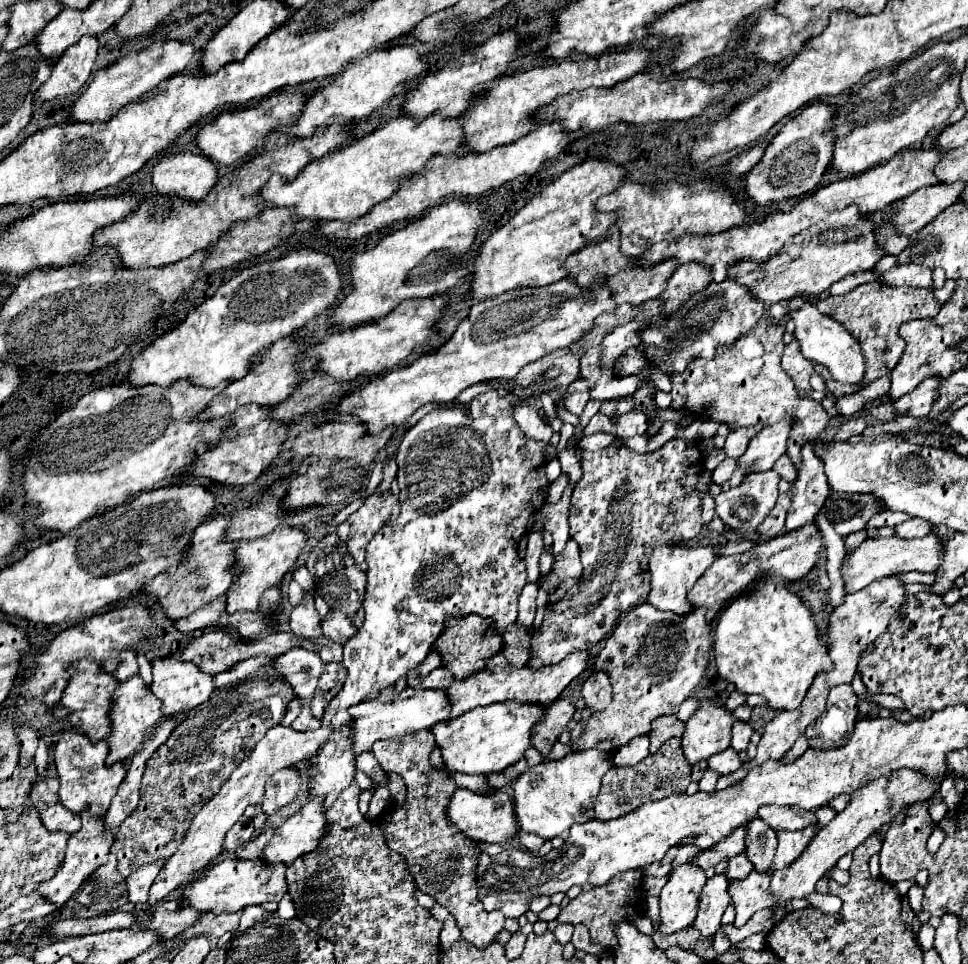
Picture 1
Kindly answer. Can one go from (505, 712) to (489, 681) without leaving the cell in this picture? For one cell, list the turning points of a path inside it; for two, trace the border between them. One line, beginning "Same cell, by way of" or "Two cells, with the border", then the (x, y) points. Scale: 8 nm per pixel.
Two cells, with the border (449, 718), (461, 717), (464, 713), (472, 711), (472, 709), (500, 704), (506, 701), (545, 706)

